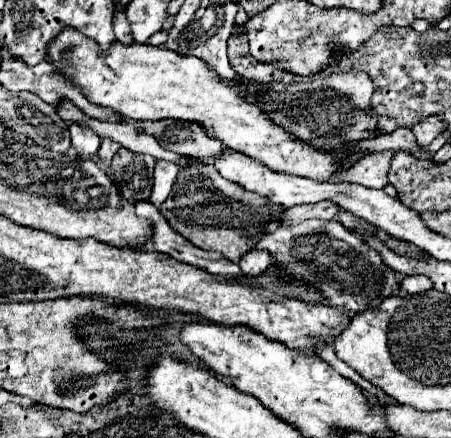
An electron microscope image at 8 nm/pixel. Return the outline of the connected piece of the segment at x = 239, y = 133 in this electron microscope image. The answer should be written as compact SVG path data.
M64 28L58 34L58 38L50 44L48 54L52 58L52 64L58 66L58 70L68 80L78 84L82 88L82 92L88 96L88 100L92 100L94 104L100 104L104 108L110 108L128 120L174 118L174 120L182 120L182 122L196 122L206 130L206 134L220 140L228 150L242 152L242 154L262 162L264 166L268 166L274 172L294 174L294 176L310 178L316 182L328 182L334 174L344 172L352 166L344 158L334 160L332 152L322 152L310 144L304 144L302 140L292 136L288 130L274 124L266 116L266 112L262 112L256 104L246 102L246 98L242 94L238 94L232 86L228 86L206 62L202 62L194 56L180 56L180 54L168 52L166 48L160 48L160 46L148 46L148 44L136 44L136 42L132 46L122 46L120 42L116 42L110 48L108 58L106 58L106 54L100 50L100 46L94 40L86 38L84 34L80 34L74 28Z

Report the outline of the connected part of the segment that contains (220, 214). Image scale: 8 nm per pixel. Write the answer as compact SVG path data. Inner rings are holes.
M182 168L178 178L176 178L176 184L168 196L168 200L160 206L160 212L164 214L164 218L168 220L168 224L178 230L186 240L190 240L194 246L202 248L202 250L216 250L216 252L222 252L228 260L232 262L238 262L248 250L252 250L258 240L266 234L268 230L268 224L272 222L272 216L270 216L270 210L268 206L258 206L258 208L252 208L252 206L244 206L244 204L238 204L238 200L230 200L226 198L224 194L220 194L214 186L212 186L212 180L194 172L196 168Z

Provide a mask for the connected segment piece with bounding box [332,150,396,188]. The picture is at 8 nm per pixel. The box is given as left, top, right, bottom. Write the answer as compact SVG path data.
M394 150L366 154L350 168L350 172L344 172L344 176L340 174L332 182L356 182L370 188L384 188L388 184L388 170L394 154L396 154Z

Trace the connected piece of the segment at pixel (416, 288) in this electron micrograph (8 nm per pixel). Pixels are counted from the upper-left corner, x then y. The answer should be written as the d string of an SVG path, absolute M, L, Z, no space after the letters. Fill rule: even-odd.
M404 276L400 284L400 294L398 296L410 296L410 294L420 294L432 288L432 282L426 276Z

